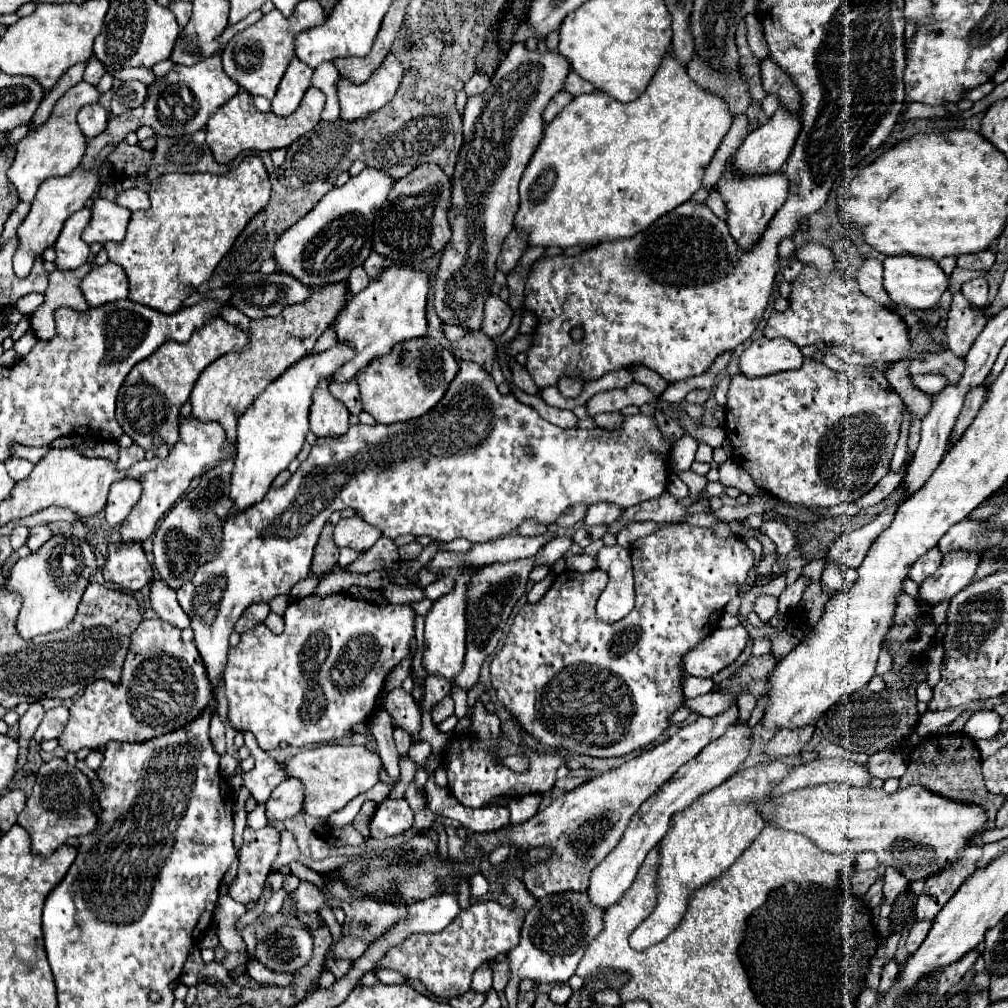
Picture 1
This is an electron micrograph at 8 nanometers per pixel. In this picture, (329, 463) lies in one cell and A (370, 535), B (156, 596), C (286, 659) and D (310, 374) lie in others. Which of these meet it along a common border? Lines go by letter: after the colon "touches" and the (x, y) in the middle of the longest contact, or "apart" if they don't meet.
A: touches (370, 524)
B: touches (183, 609)
C: touches (225, 662)
D: touches (249, 507)

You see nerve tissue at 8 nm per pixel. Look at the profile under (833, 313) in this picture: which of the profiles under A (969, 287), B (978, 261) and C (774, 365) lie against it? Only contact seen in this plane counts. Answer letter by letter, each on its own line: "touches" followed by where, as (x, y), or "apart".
A: apart
B: apart
C: touches (783, 337)

